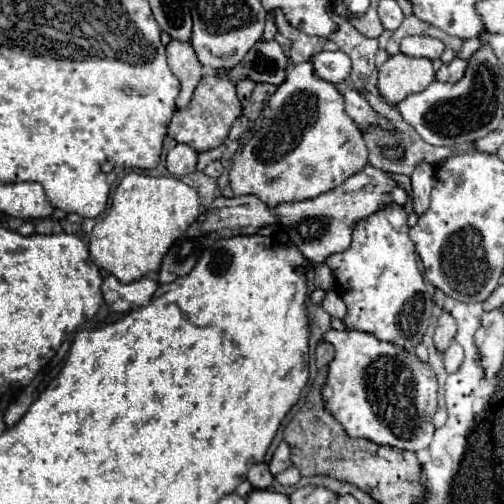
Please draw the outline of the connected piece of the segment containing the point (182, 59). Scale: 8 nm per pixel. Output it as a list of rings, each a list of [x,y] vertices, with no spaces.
[[[170,41],[170,45],[166,47],[166,55],[168,55],[170,71],[180,81],[180,93],[176,97],[176,105],[178,109],[184,109],[190,103],[192,93],[204,75],[204,67],[198,61],[190,43]]]

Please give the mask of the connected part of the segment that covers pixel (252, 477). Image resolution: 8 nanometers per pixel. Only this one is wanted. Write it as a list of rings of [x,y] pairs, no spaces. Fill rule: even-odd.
[[[256,463],[256,465],[252,465],[250,471],[248,471],[248,481],[250,481],[252,487],[256,487],[256,489],[268,489],[268,487],[272,487],[274,475],[270,473],[270,469],[268,469],[266,463]]]

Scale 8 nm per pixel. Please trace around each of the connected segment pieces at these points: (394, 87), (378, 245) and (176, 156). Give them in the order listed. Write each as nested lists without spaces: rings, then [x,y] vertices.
[[[404,53],[390,57],[378,71],[378,91],[388,105],[396,107],[410,93],[420,93],[434,81],[430,59],[416,59]]]
[[[386,205],[386,209],[378,209],[366,221],[358,221],[352,231],[352,245],[342,253],[334,253],[324,263],[334,269],[336,291],[348,309],[342,319],[346,329],[364,331],[378,341],[414,351],[426,333],[434,301],[416,265],[416,249],[408,231],[404,205]]]
[[[178,143],[166,155],[166,169],[176,177],[194,173],[196,163],[198,163],[198,153],[190,145],[184,145],[184,143]]]

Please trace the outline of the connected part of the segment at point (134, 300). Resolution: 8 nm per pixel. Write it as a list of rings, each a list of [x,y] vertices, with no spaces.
[[[108,275],[102,283],[102,295],[110,311],[128,313],[136,307],[144,307],[150,303],[152,295],[158,289],[158,281],[154,277],[144,277],[134,283],[120,283],[114,275]]]

